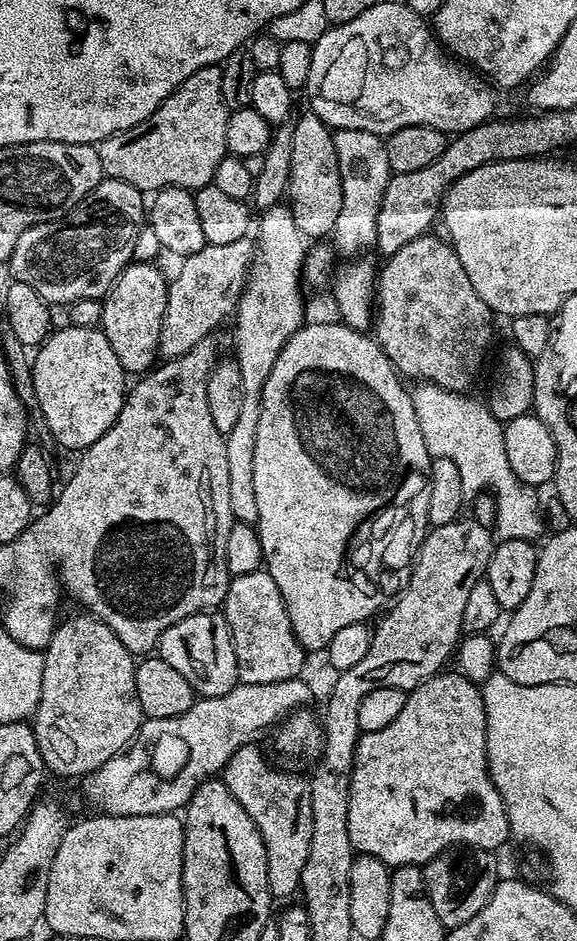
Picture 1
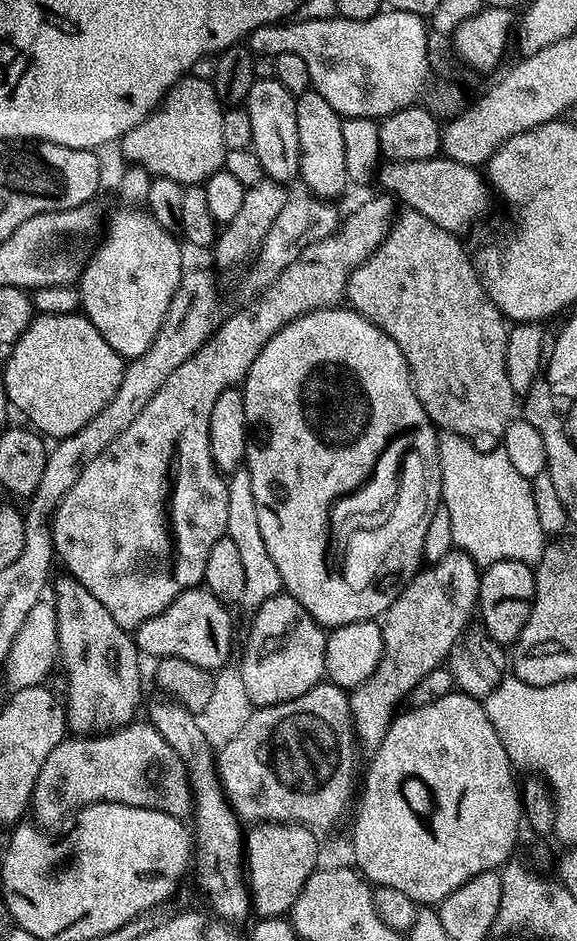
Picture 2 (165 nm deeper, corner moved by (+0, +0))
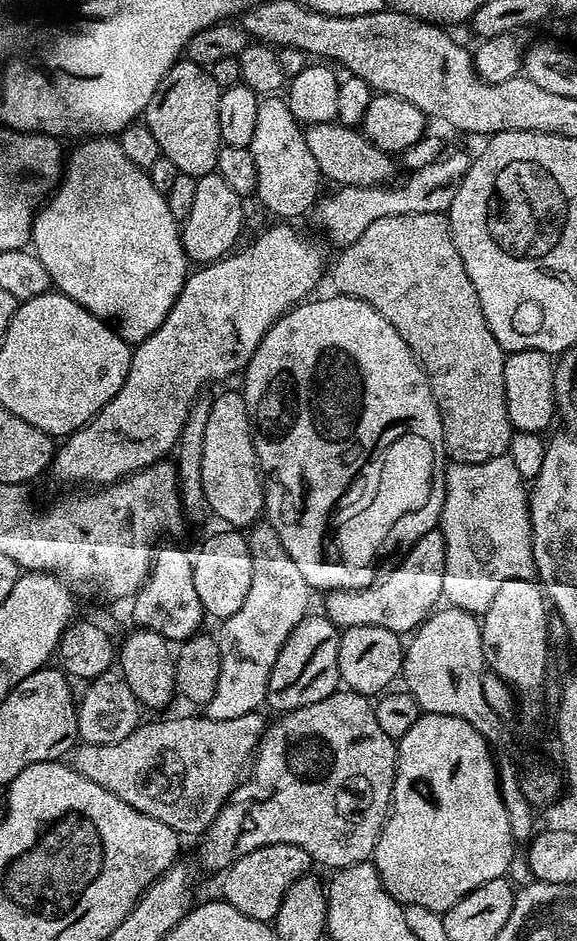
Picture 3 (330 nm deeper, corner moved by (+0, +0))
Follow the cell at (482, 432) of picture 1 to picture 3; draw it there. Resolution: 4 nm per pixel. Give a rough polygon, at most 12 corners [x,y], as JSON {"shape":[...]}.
{"shape":[[508,455],[452,462],[443,599],[482,616],[533,580],[526,481]]}

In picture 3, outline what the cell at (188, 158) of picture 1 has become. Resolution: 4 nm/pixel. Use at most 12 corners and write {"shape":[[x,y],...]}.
{"shape":[[181,58],[143,123],[161,156],[197,178],[216,171],[221,91]]}

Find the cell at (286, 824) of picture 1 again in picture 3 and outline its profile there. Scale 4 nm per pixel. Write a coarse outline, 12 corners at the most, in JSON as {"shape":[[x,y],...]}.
{"shape":[[254,850],[223,873],[222,898],[275,921],[286,890],[309,871],[306,850]]}

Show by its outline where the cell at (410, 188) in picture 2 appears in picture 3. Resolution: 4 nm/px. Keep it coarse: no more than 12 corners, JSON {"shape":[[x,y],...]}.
{"shape":[[309,124],[306,146],[321,177],[374,187],[397,161],[355,127]]}

